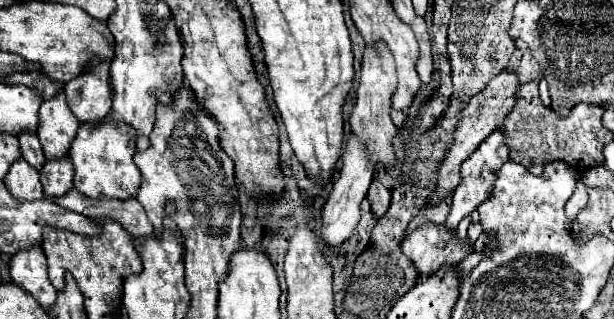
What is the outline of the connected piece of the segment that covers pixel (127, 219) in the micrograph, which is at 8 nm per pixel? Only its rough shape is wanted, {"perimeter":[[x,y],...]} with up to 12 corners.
{"perimeter":[[77,188],[47,200],[89,218],[119,222],[135,238],[153,232],[131,200],[95,200]]}

